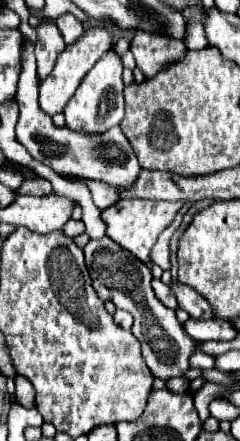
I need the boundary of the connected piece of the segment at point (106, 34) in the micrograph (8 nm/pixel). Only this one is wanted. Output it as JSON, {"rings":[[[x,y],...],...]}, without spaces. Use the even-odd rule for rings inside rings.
{"rings":[[[92,27],[88,29],[80,39],[78,43],[74,45],[68,45],[58,61],[56,61],[56,67],[54,71],[50,73],[50,77],[46,81],[42,81],[42,87],[40,87],[40,93],[38,93],[38,105],[40,109],[46,113],[46,115],[56,115],[56,113],[62,113],[66,103],[72,99],[72,95],[76,93],[78,85],[82,83],[82,79],[86,77],[86,73],[94,67],[94,63],[110,49],[112,45],[112,33],[108,29],[102,29],[102,27]]]}

